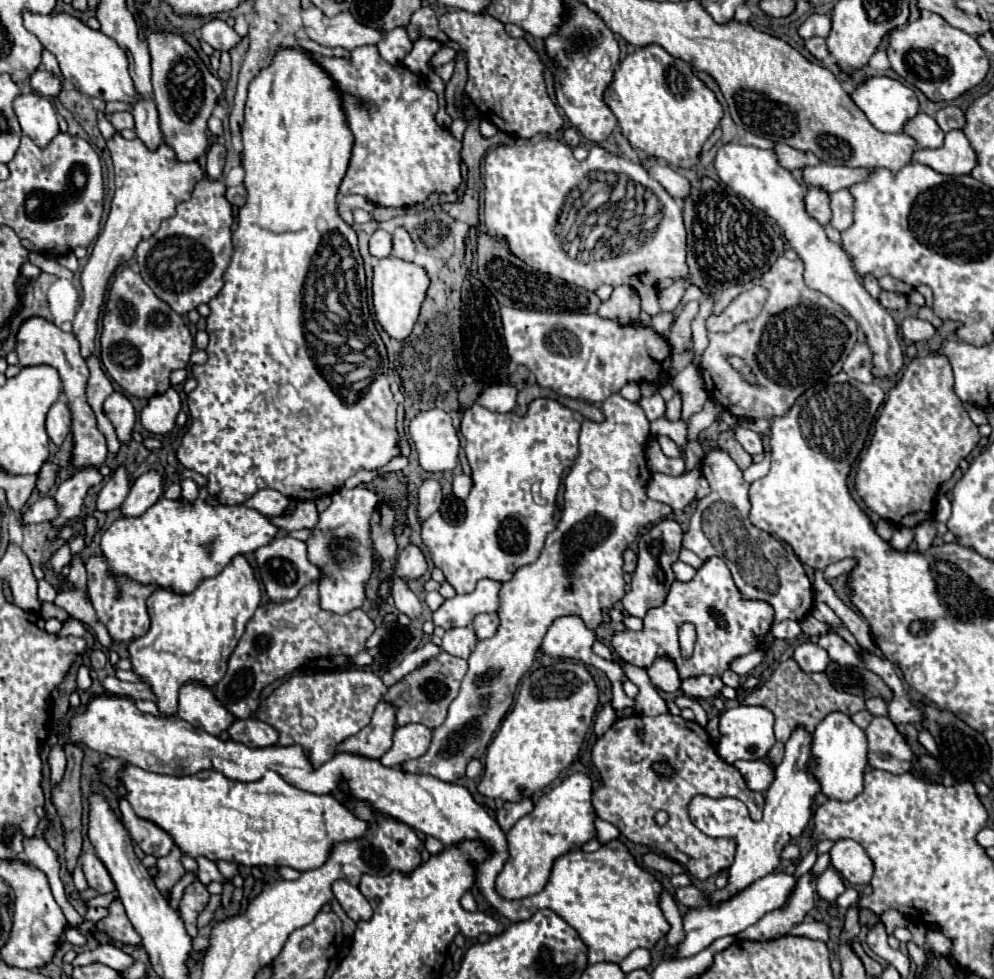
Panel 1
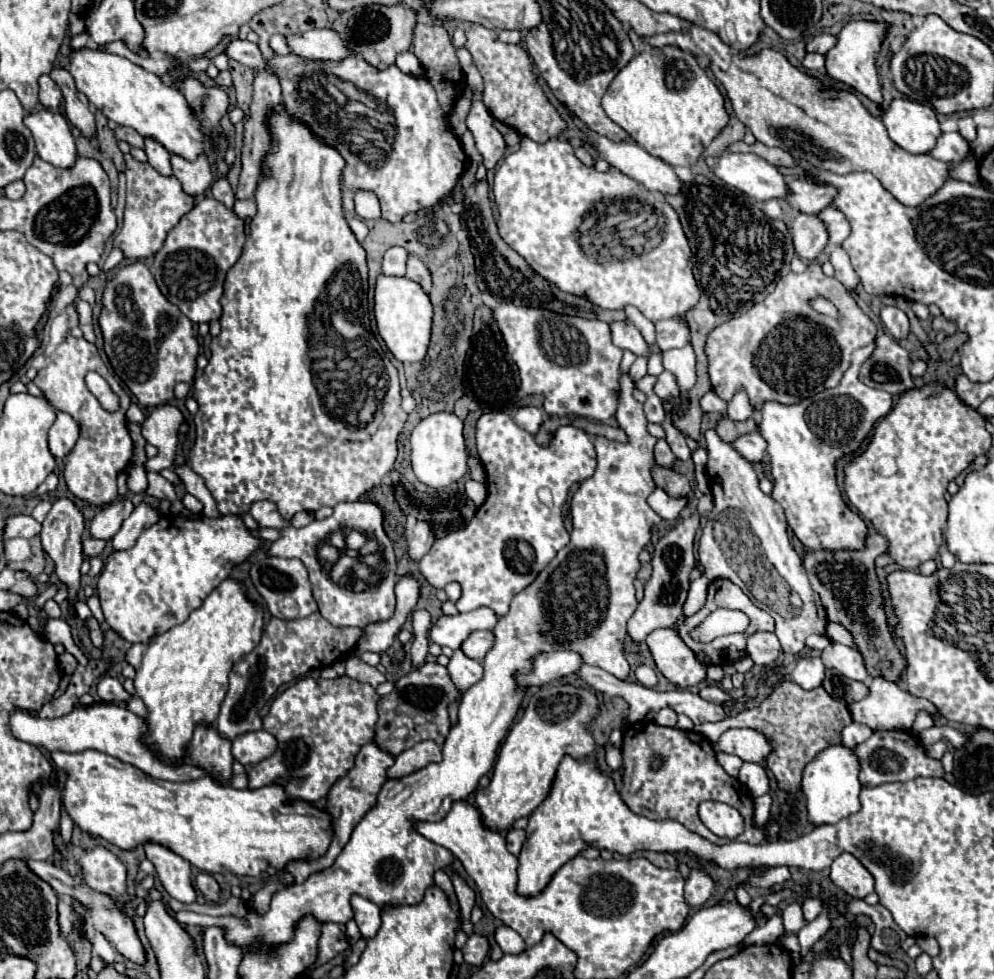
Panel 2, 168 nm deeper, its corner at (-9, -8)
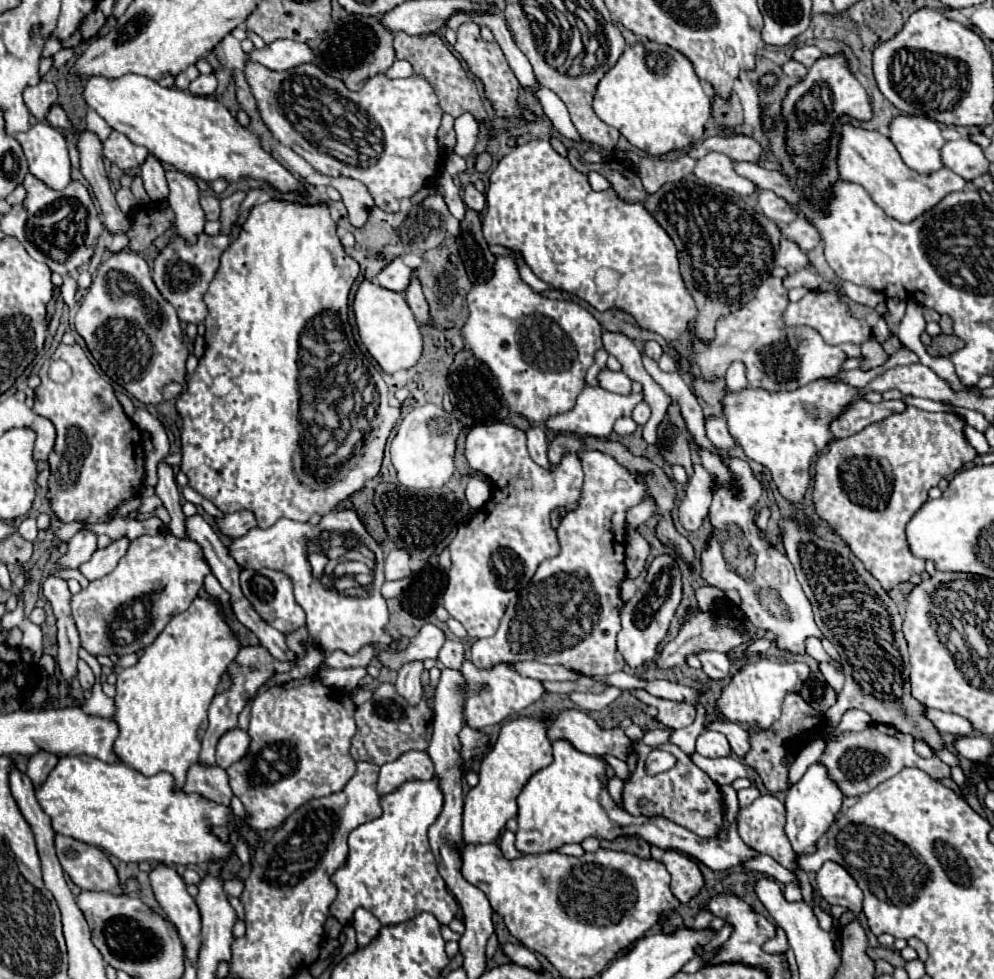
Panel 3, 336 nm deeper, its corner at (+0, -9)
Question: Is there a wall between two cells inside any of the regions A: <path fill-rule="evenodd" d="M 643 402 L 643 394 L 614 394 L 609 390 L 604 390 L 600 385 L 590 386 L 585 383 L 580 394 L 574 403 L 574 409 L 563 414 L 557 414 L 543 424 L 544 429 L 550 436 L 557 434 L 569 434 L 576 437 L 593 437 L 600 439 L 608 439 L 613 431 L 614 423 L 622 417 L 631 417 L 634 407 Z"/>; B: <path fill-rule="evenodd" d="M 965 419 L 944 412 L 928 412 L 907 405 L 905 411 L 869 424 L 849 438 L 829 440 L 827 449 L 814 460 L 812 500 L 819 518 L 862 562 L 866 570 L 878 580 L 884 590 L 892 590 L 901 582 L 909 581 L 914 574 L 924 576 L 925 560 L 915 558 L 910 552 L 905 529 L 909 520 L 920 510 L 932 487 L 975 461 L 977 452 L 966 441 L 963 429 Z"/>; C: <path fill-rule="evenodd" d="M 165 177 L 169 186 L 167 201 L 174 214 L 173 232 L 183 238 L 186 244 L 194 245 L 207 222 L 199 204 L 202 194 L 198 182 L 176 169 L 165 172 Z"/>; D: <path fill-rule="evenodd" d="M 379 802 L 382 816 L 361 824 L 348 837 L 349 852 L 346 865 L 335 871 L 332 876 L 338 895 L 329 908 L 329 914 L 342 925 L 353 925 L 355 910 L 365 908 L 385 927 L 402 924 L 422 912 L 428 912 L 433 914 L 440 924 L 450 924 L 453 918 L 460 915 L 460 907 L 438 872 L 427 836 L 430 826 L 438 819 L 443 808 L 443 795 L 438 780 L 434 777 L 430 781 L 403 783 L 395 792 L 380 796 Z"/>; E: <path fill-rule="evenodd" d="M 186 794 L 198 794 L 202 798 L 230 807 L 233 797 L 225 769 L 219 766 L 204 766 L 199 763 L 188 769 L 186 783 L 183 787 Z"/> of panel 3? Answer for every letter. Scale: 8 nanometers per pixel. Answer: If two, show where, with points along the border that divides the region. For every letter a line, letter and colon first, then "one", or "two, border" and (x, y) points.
A: one
B: one
C: one
D: one
E: one

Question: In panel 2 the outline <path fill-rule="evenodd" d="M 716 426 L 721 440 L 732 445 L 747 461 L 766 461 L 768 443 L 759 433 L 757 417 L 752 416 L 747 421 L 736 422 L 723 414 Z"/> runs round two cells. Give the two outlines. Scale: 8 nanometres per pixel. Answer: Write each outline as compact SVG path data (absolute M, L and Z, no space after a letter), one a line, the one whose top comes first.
M723 414L716 426L716 432L721 440L729 445L732 445L736 438L742 437L742 435L759 432L758 420L755 416L747 419L747 421L736 422L731 421Z
M759 432L742 435L732 443L732 447L749 462L766 461L767 445Z

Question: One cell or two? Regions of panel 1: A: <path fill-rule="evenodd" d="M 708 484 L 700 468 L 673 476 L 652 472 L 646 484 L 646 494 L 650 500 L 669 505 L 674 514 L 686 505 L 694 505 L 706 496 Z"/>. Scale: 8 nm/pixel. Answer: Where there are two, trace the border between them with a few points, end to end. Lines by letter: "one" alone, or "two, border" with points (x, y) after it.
A: one

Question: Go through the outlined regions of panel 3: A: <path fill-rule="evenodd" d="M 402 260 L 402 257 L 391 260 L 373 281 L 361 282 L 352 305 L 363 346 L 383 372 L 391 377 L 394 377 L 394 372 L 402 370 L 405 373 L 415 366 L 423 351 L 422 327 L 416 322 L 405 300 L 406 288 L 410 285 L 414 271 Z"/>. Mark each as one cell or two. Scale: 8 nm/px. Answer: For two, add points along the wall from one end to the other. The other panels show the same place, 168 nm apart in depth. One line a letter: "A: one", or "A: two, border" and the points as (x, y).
A: two, border (374, 279), (379, 285), (404, 295)

